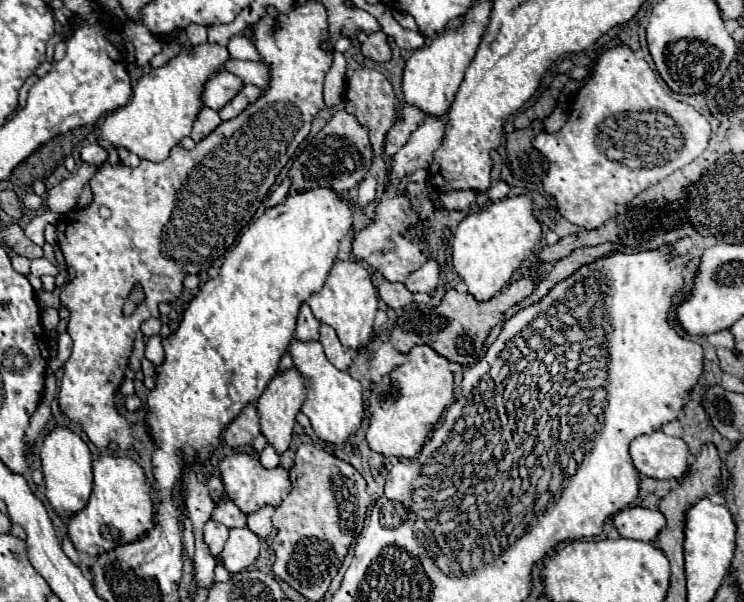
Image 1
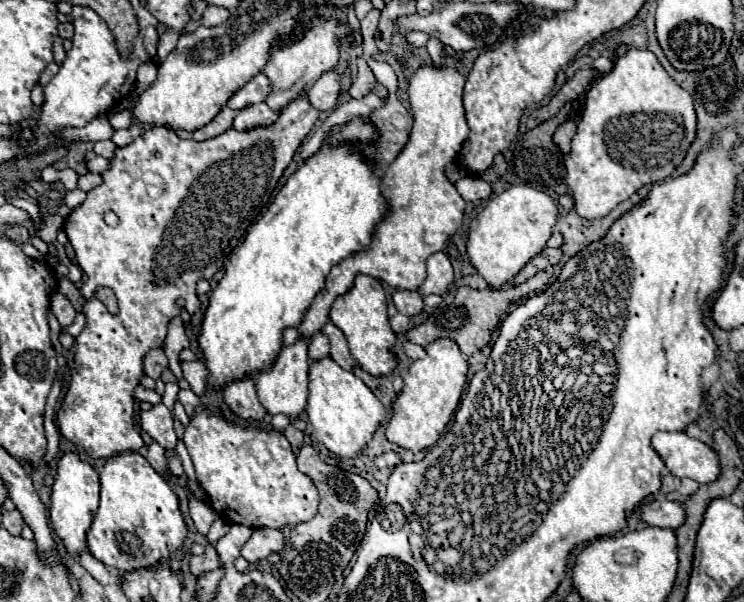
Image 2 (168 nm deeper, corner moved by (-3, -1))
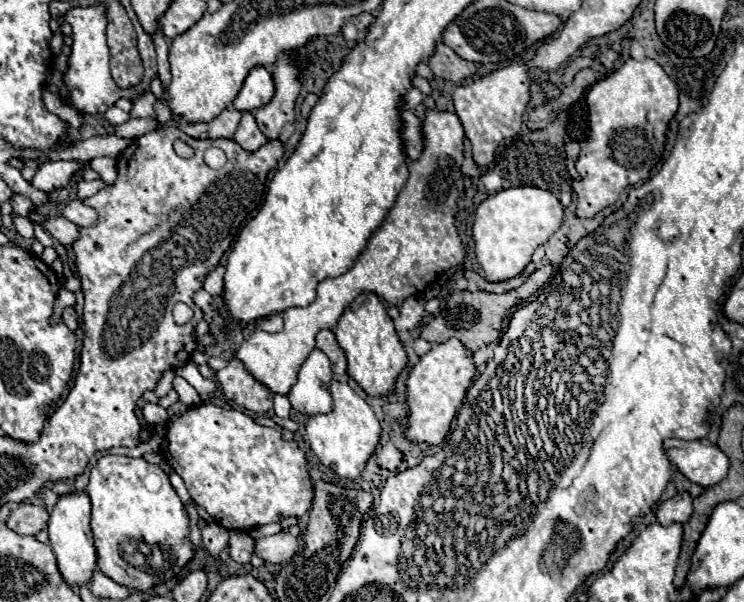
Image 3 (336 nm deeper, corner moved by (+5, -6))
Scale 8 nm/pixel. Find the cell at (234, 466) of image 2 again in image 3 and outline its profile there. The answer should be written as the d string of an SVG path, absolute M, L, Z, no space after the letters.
M214 403L190 407L178 421L168 425L166 461L184 479L186 489L196 505L204 507L208 515L232 531L250 531L258 525L282 521L286 517L302 519L312 505L312 479L306 469L304 451L294 441L284 441L278 429L262 427L238 409L222 409Z

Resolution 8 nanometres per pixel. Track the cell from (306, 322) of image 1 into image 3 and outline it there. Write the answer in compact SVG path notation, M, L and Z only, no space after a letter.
M314 349L306 363L300 367L298 383L292 387L288 395L292 407L306 417L332 411L332 397L328 391L330 381L330 361L320 349Z

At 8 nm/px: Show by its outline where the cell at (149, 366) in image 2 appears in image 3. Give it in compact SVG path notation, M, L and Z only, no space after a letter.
M164 371L162 377L160 377L160 381L158 381L158 385L156 385L156 389L154 389L154 393L156 393L158 397L164 397L164 395L172 389L172 379L174 379L174 377L176 377L174 371Z

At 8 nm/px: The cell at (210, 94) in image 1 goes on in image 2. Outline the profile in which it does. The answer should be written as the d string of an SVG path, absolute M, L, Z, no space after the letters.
M258 74L228 100L228 106L234 108L234 110L242 110L244 106L252 106L256 102L264 102L270 92L272 92L272 88L270 88L268 76L266 74Z

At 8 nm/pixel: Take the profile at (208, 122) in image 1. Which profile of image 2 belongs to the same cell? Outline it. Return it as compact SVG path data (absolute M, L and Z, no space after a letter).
M224 106L210 124L194 130L192 132L192 138L194 140L208 140L208 138L214 138L214 136L230 130L232 128L232 122L234 122L234 116L236 116L236 112L232 108L228 108L228 106Z

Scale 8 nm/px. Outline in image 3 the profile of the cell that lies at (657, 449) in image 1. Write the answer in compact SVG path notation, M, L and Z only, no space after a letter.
M666 439L664 451L678 473L702 487L720 483L728 473L726 455L718 447L706 445L704 441Z

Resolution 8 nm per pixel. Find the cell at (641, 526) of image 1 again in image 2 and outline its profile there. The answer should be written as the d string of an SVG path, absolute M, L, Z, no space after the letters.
M664 498L664 502L654 500L650 504L644 504L640 510L642 510L642 520L648 522L650 526L676 530L678 526L684 524L684 506L680 502Z

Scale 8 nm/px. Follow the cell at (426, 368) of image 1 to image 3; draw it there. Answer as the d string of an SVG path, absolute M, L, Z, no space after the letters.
M448 339L444 343L432 345L432 349L420 357L420 361L410 369L406 381L408 425L404 435L408 441L428 445L440 445L444 441L464 401L466 389L472 385L474 371L476 367L472 363L472 357L458 339Z

